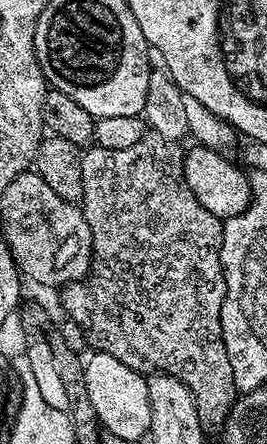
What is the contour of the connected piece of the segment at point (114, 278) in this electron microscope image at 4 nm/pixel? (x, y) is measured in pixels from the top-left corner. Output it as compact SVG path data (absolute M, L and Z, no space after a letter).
M148 130L134 146L125 150L105 150L98 146L91 146L82 153L81 174L83 175L83 199L81 207L85 214L85 222L89 222L89 230L93 234L93 254L91 255L91 270L84 280L78 280L75 284L66 285L62 289L63 308L71 315L71 320L87 335L90 346L96 352L113 354L125 366L129 366L134 372L151 374L158 370L168 376L176 376L189 391L195 395L195 405L199 420L205 426L222 425L226 420L231 407L237 399L237 389L233 378L233 366L229 362L229 354L225 350L223 331L221 330L221 306L225 302L227 283L221 266L221 242L223 241L223 220L218 216L209 214L197 198L193 198L193 190L185 182L183 173L184 149L169 138L161 138L161 134Z

